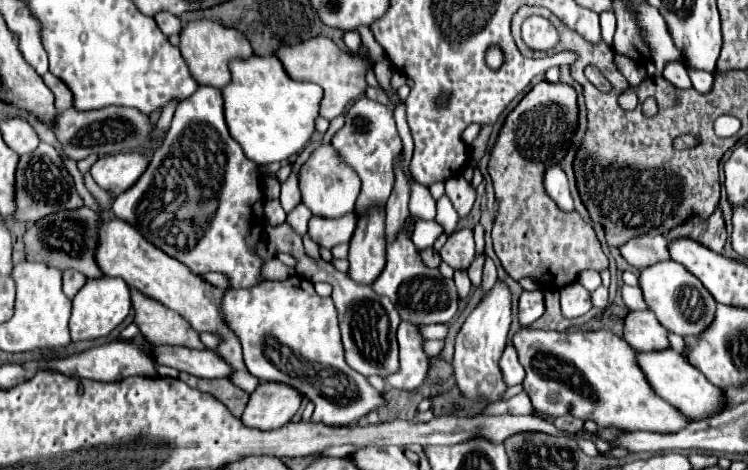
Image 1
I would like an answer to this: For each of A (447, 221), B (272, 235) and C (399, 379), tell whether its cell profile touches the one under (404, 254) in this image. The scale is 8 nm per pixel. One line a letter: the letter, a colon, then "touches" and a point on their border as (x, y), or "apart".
A: apart
B: touches (389, 301)
C: touches (411, 323)

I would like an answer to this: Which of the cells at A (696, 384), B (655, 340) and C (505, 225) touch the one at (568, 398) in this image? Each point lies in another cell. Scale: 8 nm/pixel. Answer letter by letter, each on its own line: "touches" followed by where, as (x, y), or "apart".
A: touches (659, 394)
B: touches (629, 344)
C: touches (533, 279)

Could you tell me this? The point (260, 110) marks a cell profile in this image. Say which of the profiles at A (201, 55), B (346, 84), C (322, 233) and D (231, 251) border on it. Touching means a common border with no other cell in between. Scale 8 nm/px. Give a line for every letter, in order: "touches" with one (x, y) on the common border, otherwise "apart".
A: touches (229, 68)
B: touches (302, 80)
C: apart
D: touches (231, 134)

